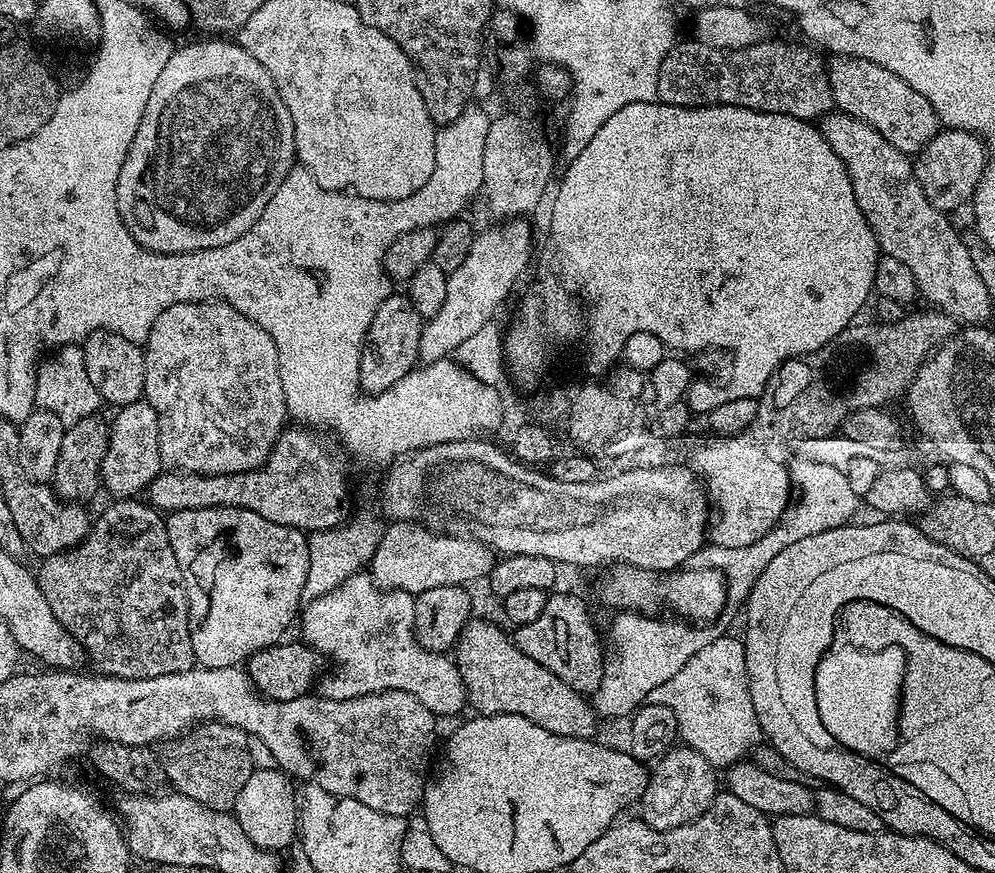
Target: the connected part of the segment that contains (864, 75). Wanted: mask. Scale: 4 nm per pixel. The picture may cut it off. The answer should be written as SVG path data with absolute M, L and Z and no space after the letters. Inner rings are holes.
M833 55L827 65L833 105L848 116L874 126L874 130L878 130L890 146L915 154L936 136L941 123L934 106L930 106L930 102L926 102L914 86L902 82L898 74L886 70L886 66L878 66L878 62L870 62L866 58L837 55Z

